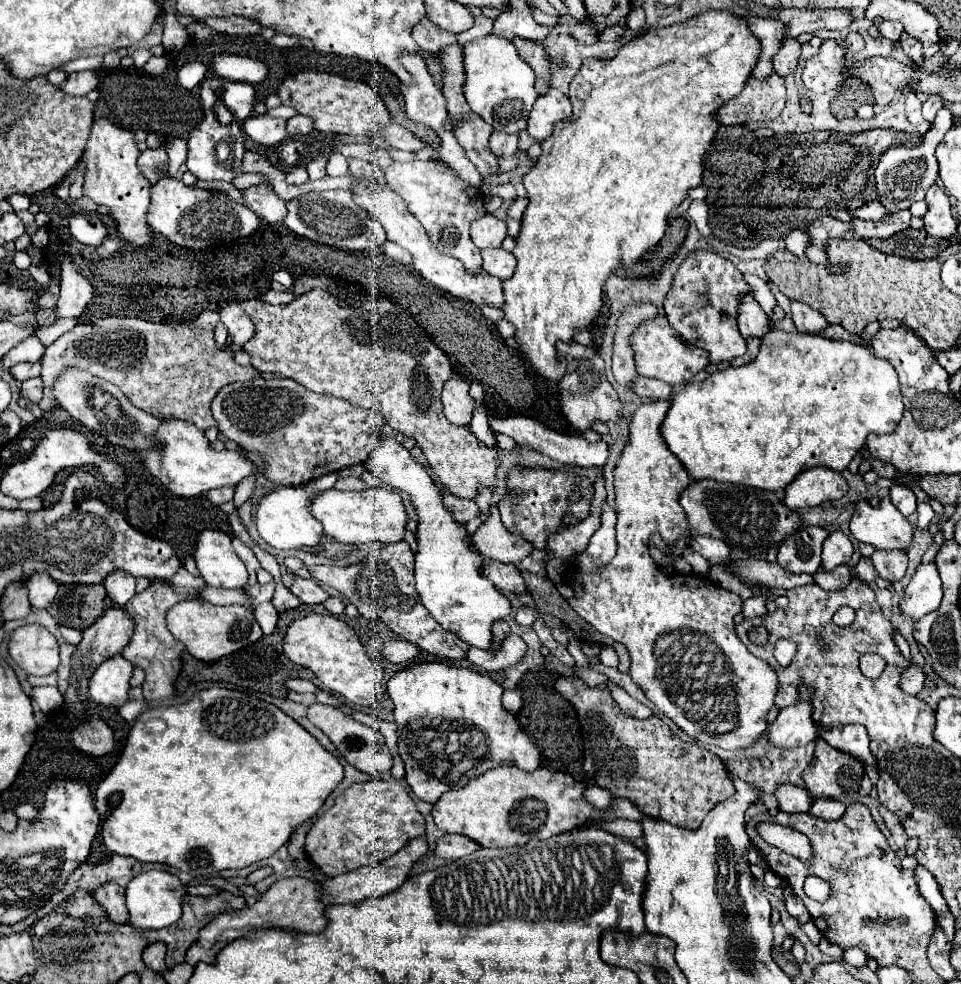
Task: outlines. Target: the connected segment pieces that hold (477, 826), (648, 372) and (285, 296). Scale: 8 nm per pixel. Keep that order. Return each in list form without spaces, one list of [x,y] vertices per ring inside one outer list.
[[[496,766],[480,776],[476,776],[472,782],[468,782],[460,790],[446,792],[432,810],[434,822],[442,832],[452,832],[452,834],[462,834],[480,844],[482,848],[508,848],[508,846],[524,846],[528,840],[548,840],[556,834],[574,830],[578,826],[590,824],[592,820],[616,820],[616,818],[626,818],[626,820],[636,820],[640,822],[644,814],[624,798],[612,798],[612,806],[606,810],[598,810],[592,804],[584,800],[584,790],[586,784],[574,780],[570,774],[564,772],[552,772],[548,768],[538,768],[536,772],[524,772],[516,766]]]
[[[660,314],[654,320],[646,320],[638,326],[638,330],[632,334],[630,338],[632,350],[634,350],[634,360],[636,360],[636,372],[640,376],[648,376],[648,378],[658,378],[664,380],[666,384],[674,386],[674,384],[682,384],[688,382],[692,376],[696,376],[700,370],[704,370],[710,360],[708,360],[708,352],[692,346],[688,342],[684,342],[676,330],[672,330],[672,326],[668,324],[666,316]]]
[[[270,290],[268,294],[262,296],[266,302],[272,302],[272,304],[288,304],[292,300],[296,300],[296,294],[294,292],[276,292],[276,290]]]

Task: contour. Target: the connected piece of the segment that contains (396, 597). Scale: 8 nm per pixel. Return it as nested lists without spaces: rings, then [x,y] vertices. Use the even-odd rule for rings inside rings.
[[[404,540],[396,544],[386,544],[382,552],[354,566],[312,566],[310,572],[318,582],[324,582],[344,594],[364,618],[384,622],[394,634],[398,634],[402,640],[416,644],[420,650],[450,660],[466,658],[470,646],[458,636],[452,636],[452,632],[440,628],[440,624],[436,624],[436,620],[428,616],[428,610],[420,604],[420,596],[414,586],[414,554]],[[392,574],[396,578],[396,586],[392,582]]]

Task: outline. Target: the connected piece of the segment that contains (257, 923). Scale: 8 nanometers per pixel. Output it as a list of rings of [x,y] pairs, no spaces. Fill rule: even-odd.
[[[286,878],[276,884],[272,884],[266,894],[251,906],[241,910],[230,910],[226,914],[216,916],[212,924],[206,924],[200,930],[200,936],[194,946],[188,948],[186,952],[186,962],[196,966],[198,962],[208,962],[214,964],[218,952],[230,944],[236,938],[242,938],[248,934],[248,930],[264,930],[264,928],[292,928],[296,932],[308,932],[316,934],[322,932],[328,924],[324,916],[326,904],[320,900],[320,886],[316,882],[310,882],[306,878]]]

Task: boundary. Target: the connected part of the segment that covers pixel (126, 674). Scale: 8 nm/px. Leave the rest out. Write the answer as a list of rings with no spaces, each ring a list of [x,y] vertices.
[[[116,654],[96,668],[88,684],[88,694],[102,706],[122,706],[128,700],[132,672],[134,666],[122,654]]]

